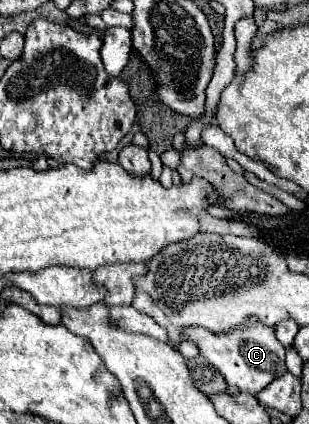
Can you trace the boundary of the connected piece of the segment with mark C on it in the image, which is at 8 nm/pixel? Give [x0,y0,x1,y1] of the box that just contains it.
[183,317,285,395]

